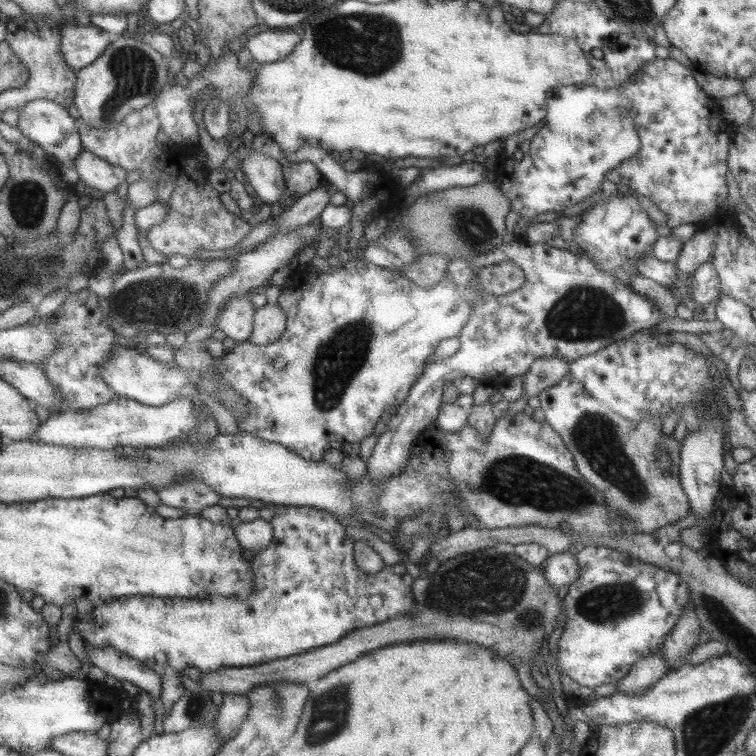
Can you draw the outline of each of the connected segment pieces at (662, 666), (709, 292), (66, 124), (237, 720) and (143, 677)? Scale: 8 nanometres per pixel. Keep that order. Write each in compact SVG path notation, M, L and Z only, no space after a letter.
M660 654L640 658L630 672L619 680L616 686L617 692L628 694L642 694L654 686L662 676L670 672L666 659Z
M708 260L695 270L689 298L693 298L696 304L703 304L706 306L710 304L710 302L718 300L720 295L720 277L716 270L714 270L712 263Z
M44 99L28 102L21 108L18 120L18 128L24 137L46 151L50 158L61 160L62 164L74 162L83 150L78 126L79 120L72 118L64 105Z
M225 694L223 696L216 720L216 729L214 729L223 742L238 734L246 714L249 713L251 707L249 704L249 698L246 695Z
M85 645L85 650L88 660L106 672L107 676L114 676L119 681L128 680L140 689L144 689L152 697L160 699L163 680L154 672L154 669L145 667L138 660L113 647L96 649L92 645Z

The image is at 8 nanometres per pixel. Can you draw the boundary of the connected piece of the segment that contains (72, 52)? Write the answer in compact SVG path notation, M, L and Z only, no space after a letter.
M96 25L62 26L61 29L63 56L67 65L75 71L90 66L115 37Z

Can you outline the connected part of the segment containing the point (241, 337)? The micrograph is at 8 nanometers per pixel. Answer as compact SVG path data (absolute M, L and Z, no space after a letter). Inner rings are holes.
M250 295L232 297L217 314L217 328L236 342L246 341L253 333L253 320L257 308Z

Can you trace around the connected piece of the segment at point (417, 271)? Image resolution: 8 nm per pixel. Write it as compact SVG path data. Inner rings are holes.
M426 254L418 257L414 264L406 265L401 274L422 288L430 288L445 277L449 262L450 260L442 255Z

